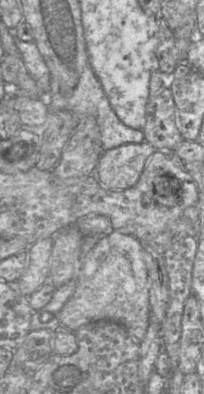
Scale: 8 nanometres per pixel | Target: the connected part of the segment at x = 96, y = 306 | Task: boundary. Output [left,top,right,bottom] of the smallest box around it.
[59,231,150,345]

